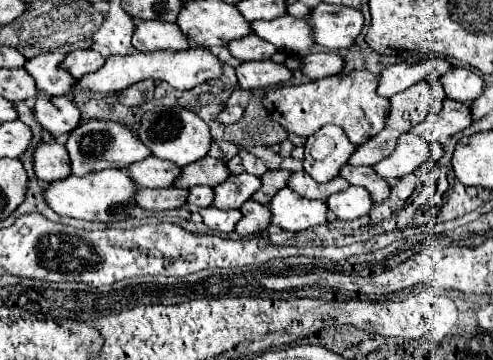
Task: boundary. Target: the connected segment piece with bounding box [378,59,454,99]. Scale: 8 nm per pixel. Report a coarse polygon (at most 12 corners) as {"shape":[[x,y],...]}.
{"shape":[[444,59],[388,65],[378,95],[390,99],[452,69]]}

